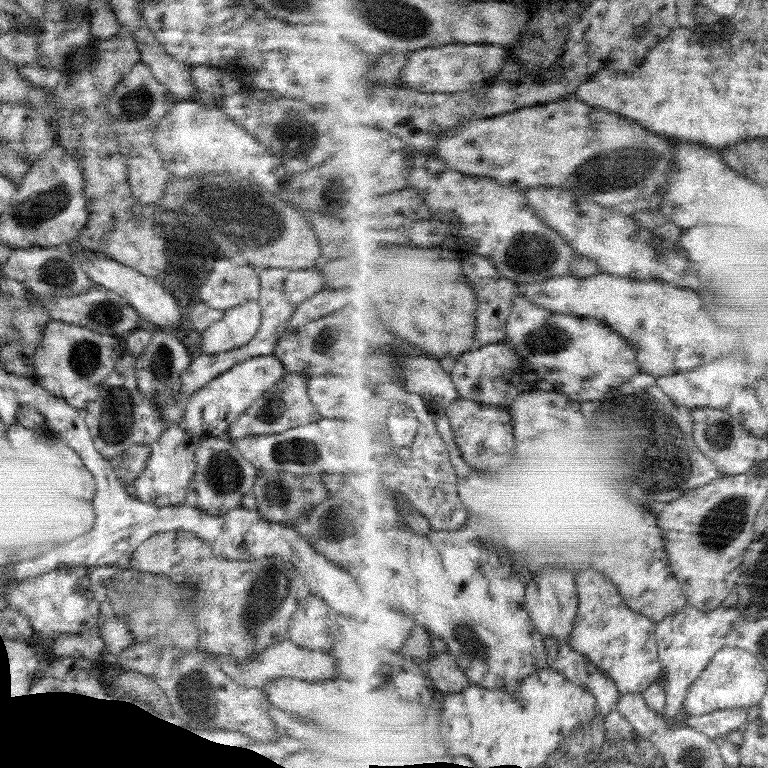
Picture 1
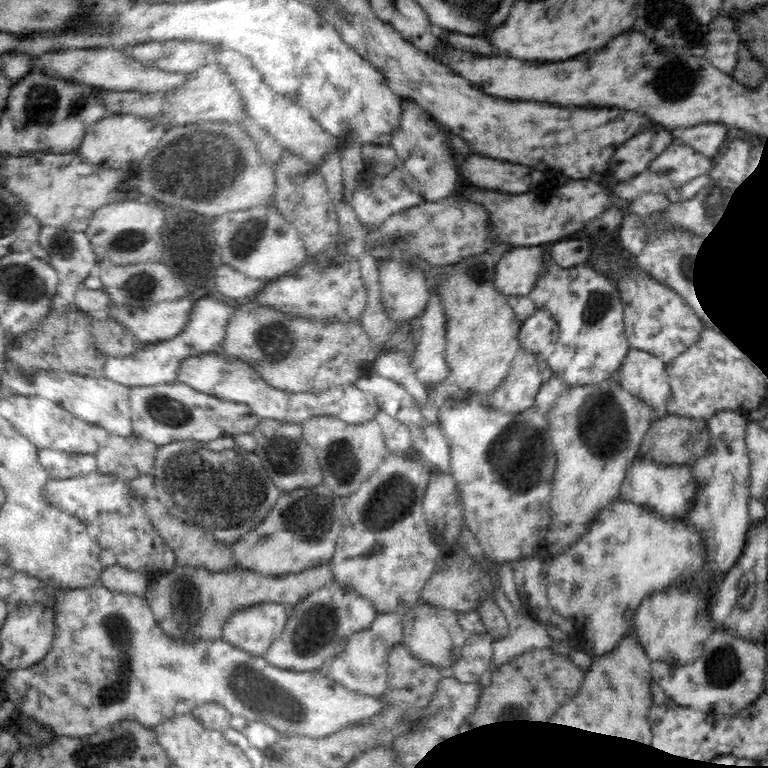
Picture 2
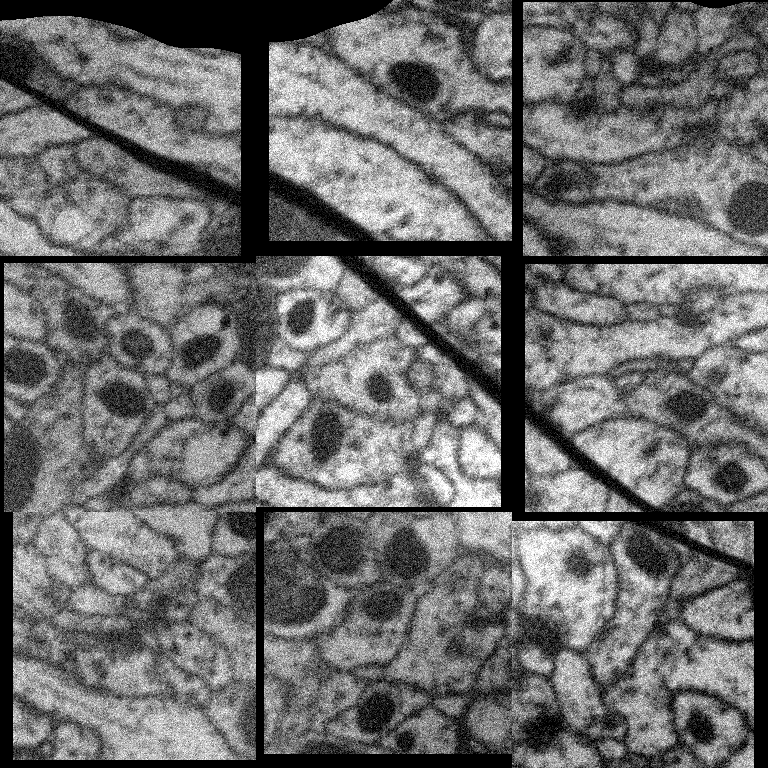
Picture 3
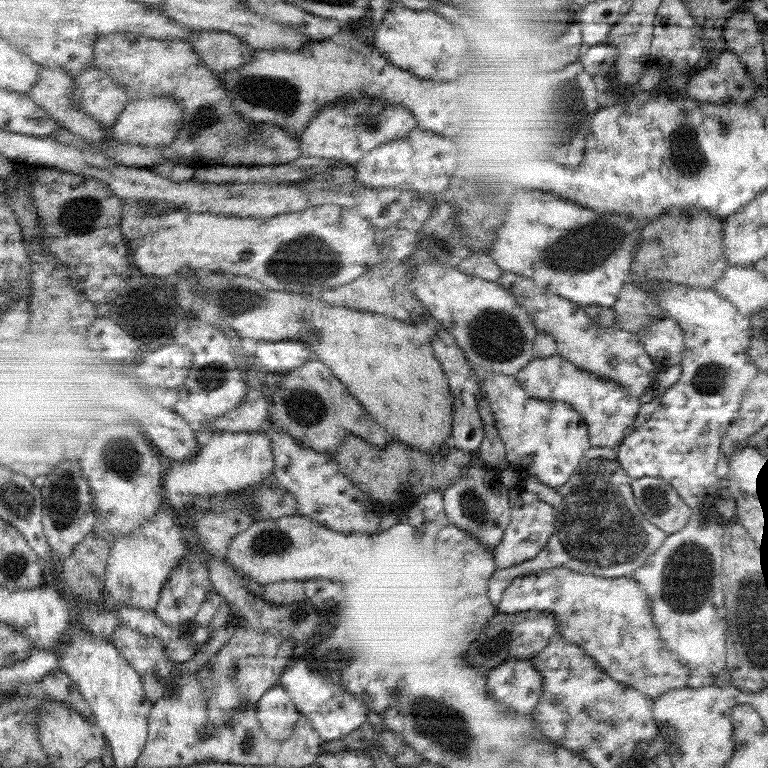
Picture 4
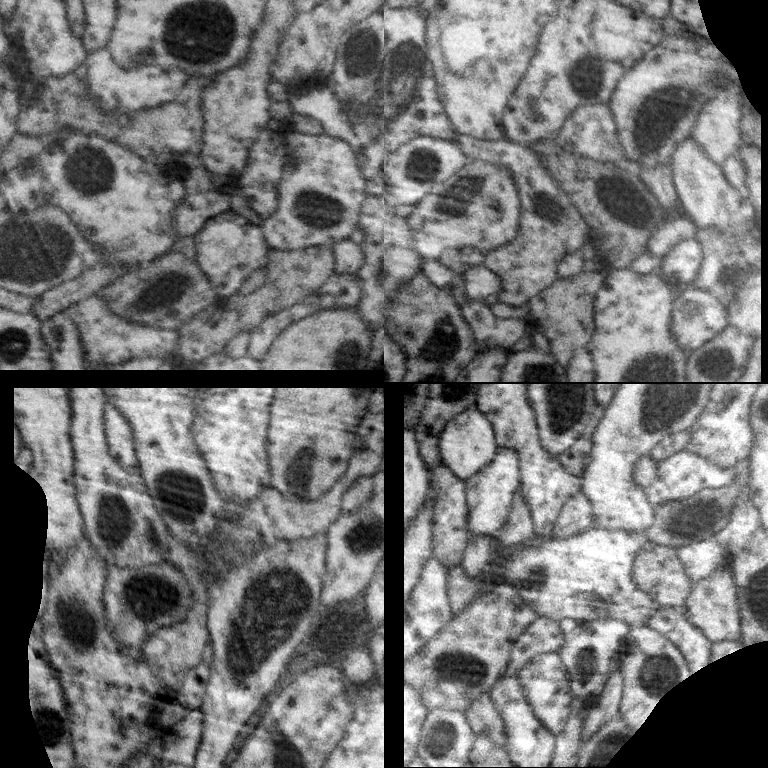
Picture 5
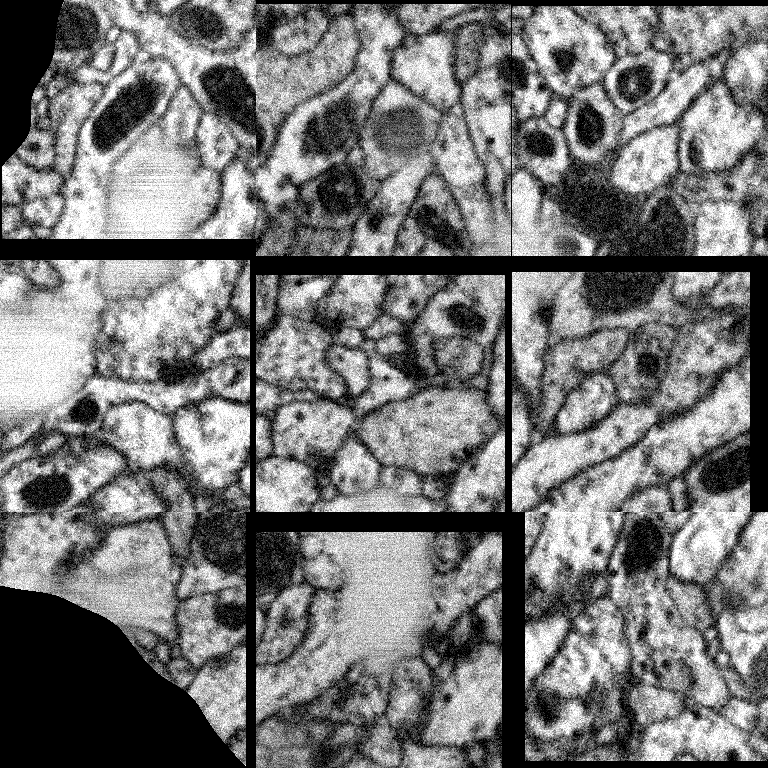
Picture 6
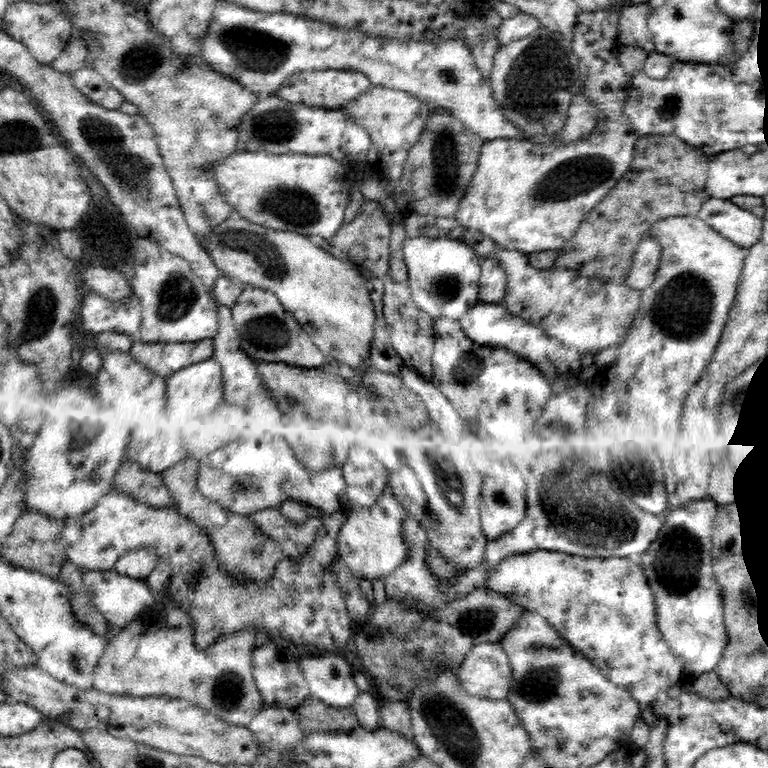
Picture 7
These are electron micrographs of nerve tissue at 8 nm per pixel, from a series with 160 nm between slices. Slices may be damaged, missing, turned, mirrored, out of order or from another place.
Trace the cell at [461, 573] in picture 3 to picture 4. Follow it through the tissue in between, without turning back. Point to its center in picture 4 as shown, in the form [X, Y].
[301, 750]

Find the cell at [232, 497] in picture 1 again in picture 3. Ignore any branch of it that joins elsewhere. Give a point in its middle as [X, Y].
[251, 520]

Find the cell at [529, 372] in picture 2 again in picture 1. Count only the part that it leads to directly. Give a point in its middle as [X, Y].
[482, 433]

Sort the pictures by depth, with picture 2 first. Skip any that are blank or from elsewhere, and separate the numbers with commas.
2, 3, 6, 1, 4, 7, 5

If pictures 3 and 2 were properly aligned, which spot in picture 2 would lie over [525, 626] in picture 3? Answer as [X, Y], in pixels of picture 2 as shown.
[471, 525]

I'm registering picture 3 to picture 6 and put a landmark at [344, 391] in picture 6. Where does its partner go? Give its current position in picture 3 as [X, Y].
[494, 475]

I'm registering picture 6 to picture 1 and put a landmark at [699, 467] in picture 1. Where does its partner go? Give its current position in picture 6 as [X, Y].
[202, 581]

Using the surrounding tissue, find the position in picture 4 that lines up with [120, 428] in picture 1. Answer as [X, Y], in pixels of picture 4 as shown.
[72, 503]

